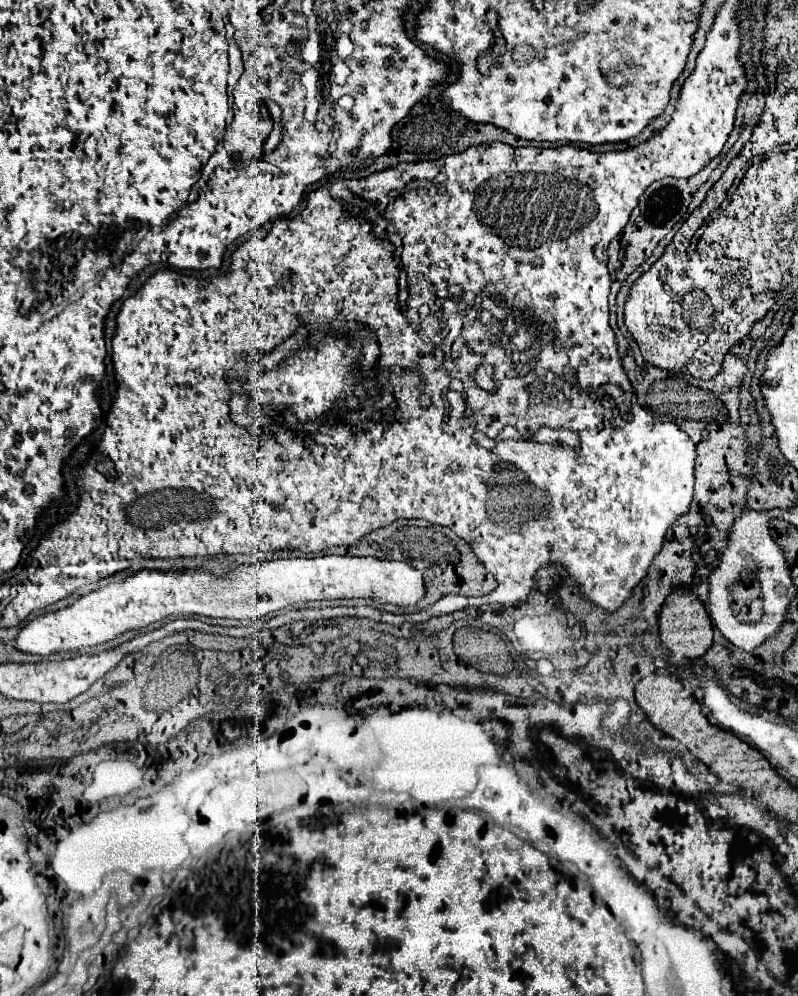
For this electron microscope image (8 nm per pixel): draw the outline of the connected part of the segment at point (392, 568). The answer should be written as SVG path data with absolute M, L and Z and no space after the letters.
M322 555L312 559L276 559L254 567L240 565L228 573L226 579L216 579L210 573L160 573L140 571L122 581L110 583L100 591L92 591L72 605L42 615L26 623L14 647L20 653L48 657L62 651L78 651L82 647L96 647L108 643L126 631L140 631L156 621L166 621L184 615L260 621L262 617L302 605L308 601L328 599L360 599L368 597L382 605L410 607L426 593L422 573L404 561L382 561L374 557L350 555Z

